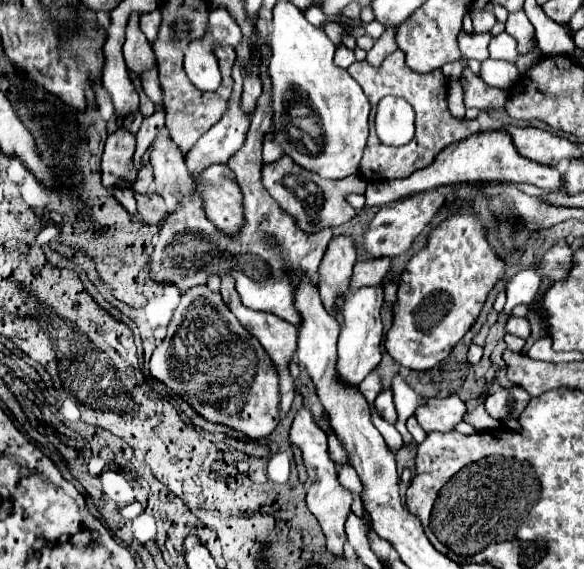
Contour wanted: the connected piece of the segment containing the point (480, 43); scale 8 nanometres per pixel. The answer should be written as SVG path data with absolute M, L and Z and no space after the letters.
M459 34L459 50L463 52L463 56L467 60L477 60L477 62L483 62L489 58L487 54L487 46L489 46L489 40L491 40L491 34Z

